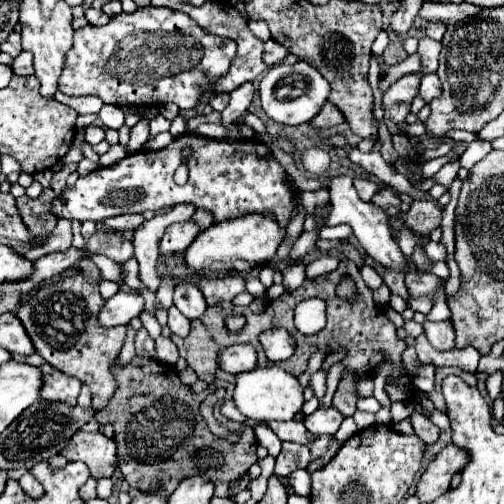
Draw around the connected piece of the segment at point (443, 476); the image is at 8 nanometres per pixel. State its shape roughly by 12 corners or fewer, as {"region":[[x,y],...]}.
{"region":[[444,447],[416,485],[420,503],[432,503],[450,489],[466,455]]}

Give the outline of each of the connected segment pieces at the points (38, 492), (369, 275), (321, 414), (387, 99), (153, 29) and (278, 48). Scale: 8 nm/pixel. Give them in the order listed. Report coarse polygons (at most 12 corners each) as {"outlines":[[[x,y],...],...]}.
{"outlines":[[[28,471],[20,477],[20,487],[32,499],[44,495],[42,485]],[[368,265],[361,275],[368,287],[377,289],[383,284],[380,275]],[[334,407],[318,409],[304,419],[312,435],[334,435],[342,413]],[[420,73],[400,77],[384,91],[384,119],[406,121]],[[140,7],[74,31],[64,95],[196,109],[236,43]],[[272,38],[264,43],[267,66],[281,62],[289,51]]]}

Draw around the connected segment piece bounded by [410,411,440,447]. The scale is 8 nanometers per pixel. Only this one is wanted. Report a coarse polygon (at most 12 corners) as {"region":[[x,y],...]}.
{"region":[[414,411],[412,427],[426,447],[438,441],[438,429],[426,415]]}

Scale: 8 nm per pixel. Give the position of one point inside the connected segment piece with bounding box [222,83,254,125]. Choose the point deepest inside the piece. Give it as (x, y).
(240, 98)

